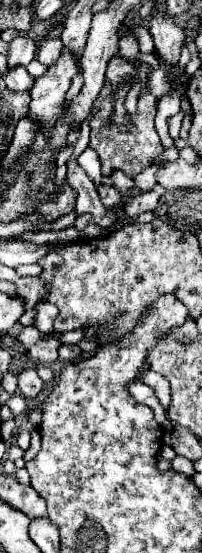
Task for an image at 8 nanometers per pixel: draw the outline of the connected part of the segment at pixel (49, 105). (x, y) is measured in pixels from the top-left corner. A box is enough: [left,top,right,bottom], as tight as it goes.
[29,50,79,130]

